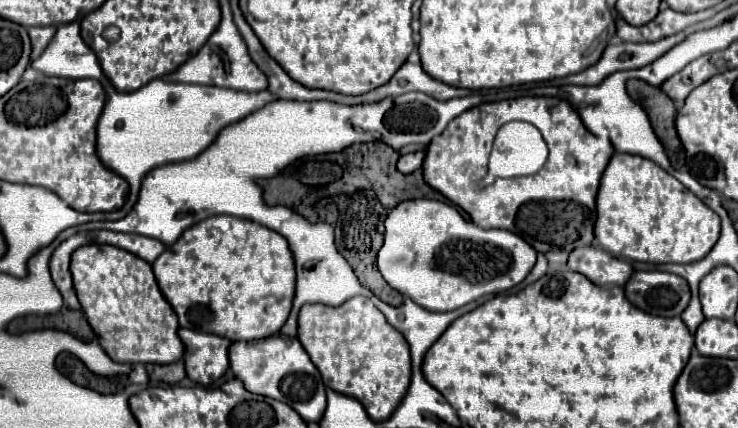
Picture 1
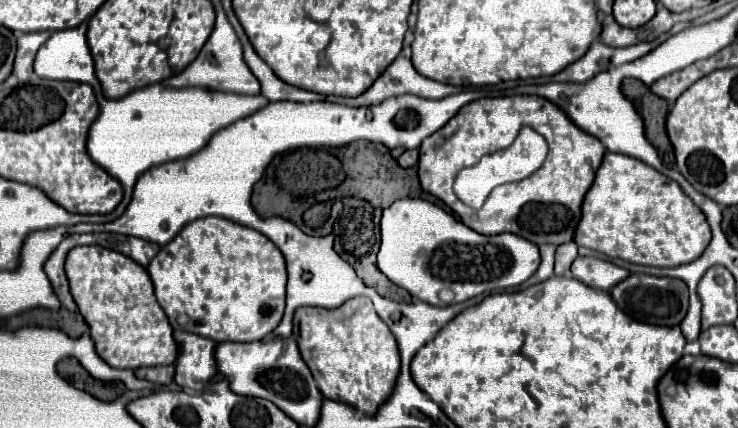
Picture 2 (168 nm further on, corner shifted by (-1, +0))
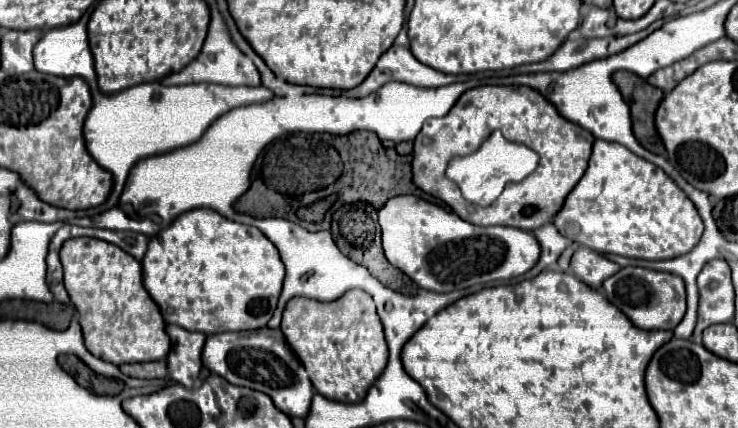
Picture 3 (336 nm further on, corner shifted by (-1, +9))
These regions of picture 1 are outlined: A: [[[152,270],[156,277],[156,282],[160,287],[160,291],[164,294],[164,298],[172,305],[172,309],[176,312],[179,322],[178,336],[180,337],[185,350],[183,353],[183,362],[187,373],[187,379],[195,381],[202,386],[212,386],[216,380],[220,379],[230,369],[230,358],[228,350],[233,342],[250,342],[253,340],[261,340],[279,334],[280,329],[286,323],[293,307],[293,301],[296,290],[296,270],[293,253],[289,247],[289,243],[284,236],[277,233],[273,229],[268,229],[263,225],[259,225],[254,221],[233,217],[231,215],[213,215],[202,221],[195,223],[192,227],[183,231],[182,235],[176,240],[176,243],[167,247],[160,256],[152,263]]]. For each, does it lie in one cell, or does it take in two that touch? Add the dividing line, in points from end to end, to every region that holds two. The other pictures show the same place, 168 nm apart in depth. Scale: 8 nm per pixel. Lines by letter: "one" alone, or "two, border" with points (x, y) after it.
A: two, border (179, 328), (192, 328), (194, 330), (220, 334), (233, 341)

